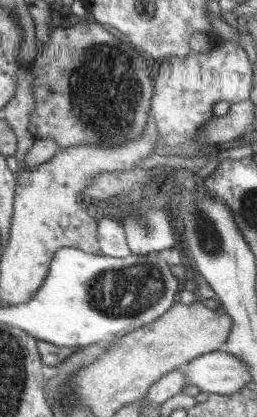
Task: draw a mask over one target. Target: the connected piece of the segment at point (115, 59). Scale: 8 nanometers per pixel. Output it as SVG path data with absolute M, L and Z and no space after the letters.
M86 18L72 28L54 28L48 34L46 44L38 44L38 52L32 58L32 74L34 74L34 98L36 106L30 116L28 132L34 134L36 140L54 140L60 150L80 148L80 146L112 146L126 140L138 140L140 132L148 118L148 100L154 94L154 84L146 76L134 78L136 62L132 66L132 56L140 54L136 48L132 50L128 42L116 40L108 34L100 24Z

